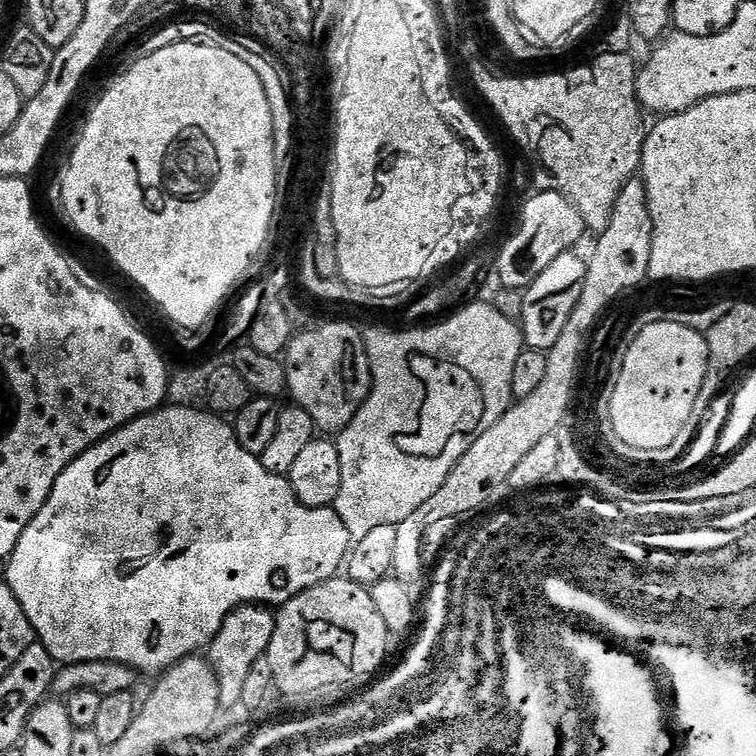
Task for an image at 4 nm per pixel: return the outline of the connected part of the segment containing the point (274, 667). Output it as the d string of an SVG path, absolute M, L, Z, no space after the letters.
M333 578L313 588L307 588L290 603L283 605L275 613L275 618L276 625L266 659L272 671L275 691L280 691L288 700L296 700L299 696L313 696L324 703L321 705L335 705L351 697L348 695L355 688L362 687L383 666L384 659L388 656L390 633L386 622L382 622L382 614L378 614L378 606L374 606L371 591L353 580Z

